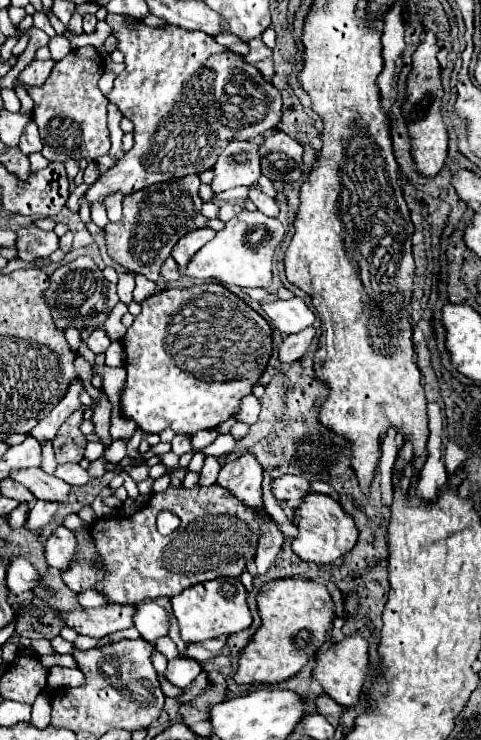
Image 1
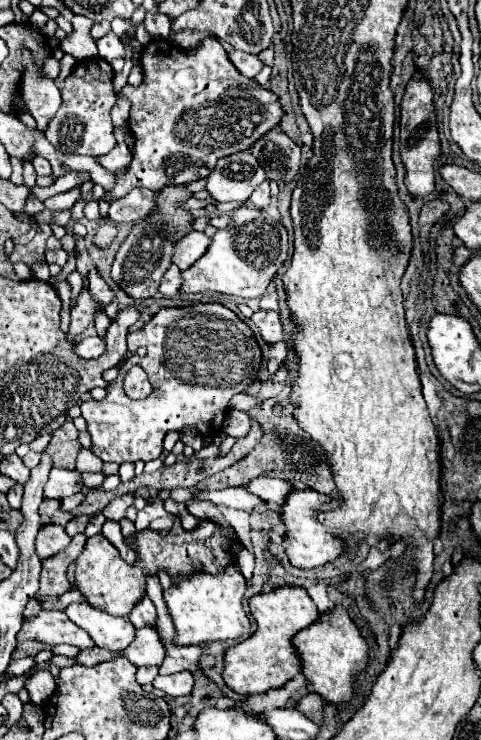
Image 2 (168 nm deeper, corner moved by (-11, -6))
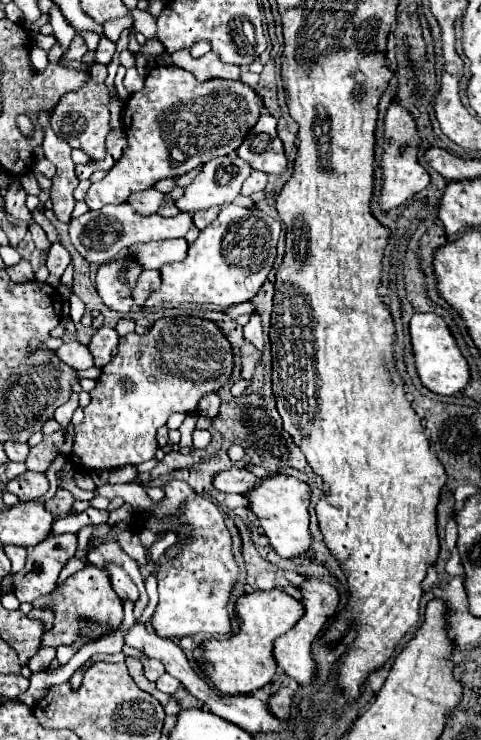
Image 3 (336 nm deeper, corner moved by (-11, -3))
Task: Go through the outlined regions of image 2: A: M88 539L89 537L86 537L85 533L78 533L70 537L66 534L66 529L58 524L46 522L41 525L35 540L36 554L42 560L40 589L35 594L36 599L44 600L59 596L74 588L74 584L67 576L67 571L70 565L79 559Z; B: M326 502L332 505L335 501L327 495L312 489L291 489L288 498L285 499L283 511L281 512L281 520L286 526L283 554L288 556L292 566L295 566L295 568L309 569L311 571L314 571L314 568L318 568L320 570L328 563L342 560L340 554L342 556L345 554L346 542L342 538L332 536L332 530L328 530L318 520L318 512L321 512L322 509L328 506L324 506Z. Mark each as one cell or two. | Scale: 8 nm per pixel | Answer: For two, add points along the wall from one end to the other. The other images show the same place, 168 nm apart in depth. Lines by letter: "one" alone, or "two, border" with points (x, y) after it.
A: two, border (72, 537), (63, 550), (42, 560)
B: one

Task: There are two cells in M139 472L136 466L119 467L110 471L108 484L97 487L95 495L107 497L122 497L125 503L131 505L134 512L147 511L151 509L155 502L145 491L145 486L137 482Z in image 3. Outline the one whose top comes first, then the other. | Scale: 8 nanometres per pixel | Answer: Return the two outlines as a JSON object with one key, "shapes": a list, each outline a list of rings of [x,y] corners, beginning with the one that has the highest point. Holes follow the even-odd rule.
{"shapes":[[[[136,466],[119,467],[110,471],[108,475],[108,484],[128,484],[131,481],[137,480],[139,472]]],[[[137,480],[131,481],[128,484],[105,484],[102,487],[96,488],[95,495],[107,497],[108,499],[122,497],[125,503],[131,505],[134,512],[147,511],[155,504],[153,499],[147,495],[145,486],[139,484]]]]}

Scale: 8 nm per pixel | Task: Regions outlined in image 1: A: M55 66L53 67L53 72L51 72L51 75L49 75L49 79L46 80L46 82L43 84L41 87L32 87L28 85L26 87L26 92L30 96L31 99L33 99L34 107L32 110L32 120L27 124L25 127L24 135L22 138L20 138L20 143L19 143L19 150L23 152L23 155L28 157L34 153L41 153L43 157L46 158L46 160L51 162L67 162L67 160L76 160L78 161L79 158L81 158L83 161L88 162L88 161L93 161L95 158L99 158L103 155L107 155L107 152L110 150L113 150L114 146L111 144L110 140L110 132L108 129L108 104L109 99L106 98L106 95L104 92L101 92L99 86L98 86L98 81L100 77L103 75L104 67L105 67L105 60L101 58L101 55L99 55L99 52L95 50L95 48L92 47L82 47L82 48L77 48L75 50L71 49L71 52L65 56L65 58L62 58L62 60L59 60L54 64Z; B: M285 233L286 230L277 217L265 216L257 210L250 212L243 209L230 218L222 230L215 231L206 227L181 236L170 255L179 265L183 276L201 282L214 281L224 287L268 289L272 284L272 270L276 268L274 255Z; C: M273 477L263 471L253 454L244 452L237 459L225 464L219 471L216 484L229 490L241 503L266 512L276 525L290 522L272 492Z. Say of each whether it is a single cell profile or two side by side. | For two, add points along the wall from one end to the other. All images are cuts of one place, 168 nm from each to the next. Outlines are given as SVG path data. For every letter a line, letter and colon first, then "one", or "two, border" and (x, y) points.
A: two, border (32, 119), (37, 127), (42, 144), (40, 152)
B: two, border (216, 231), (183, 266), (179, 267)
C: two, border (264, 471), (261, 489), (265, 511)

